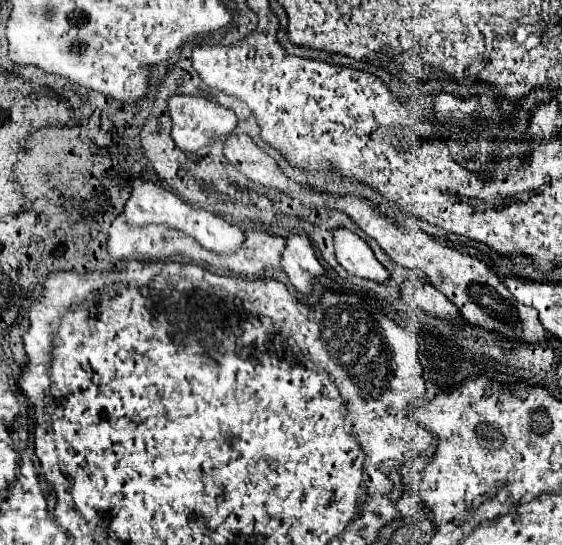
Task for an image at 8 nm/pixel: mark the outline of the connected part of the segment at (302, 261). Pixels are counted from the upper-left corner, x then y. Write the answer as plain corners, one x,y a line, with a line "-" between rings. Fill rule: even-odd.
290,234
286,238
286,248
282,250
280,258
290,282
300,294
308,296
312,292
314,278
324,272
324,268
314,256
310,240
302,234

